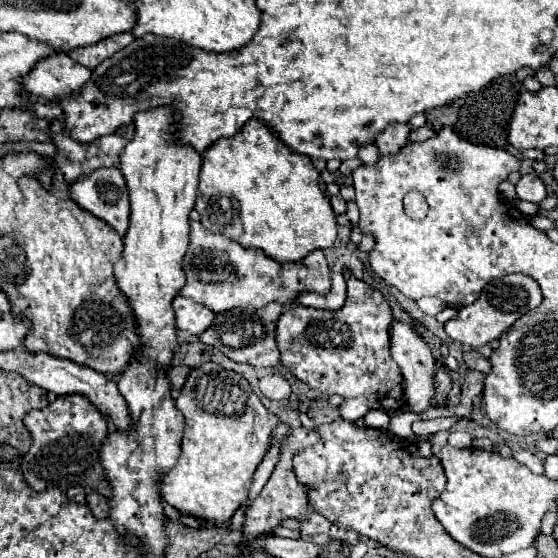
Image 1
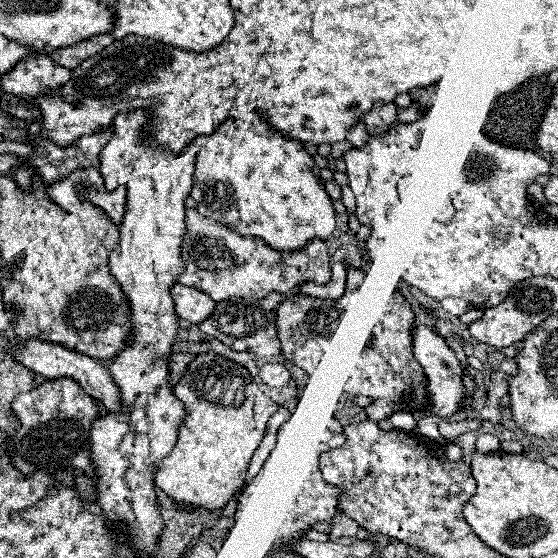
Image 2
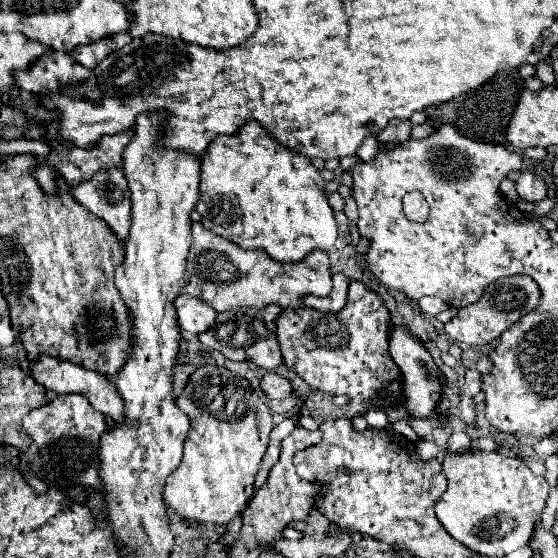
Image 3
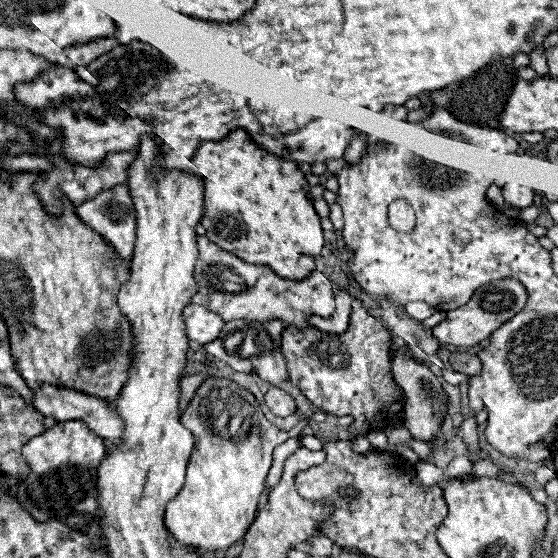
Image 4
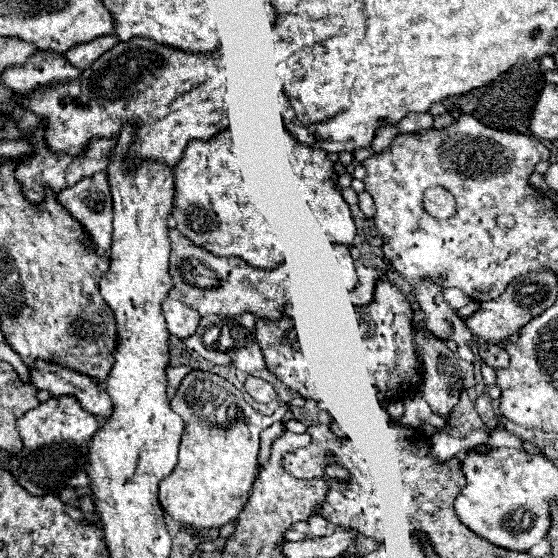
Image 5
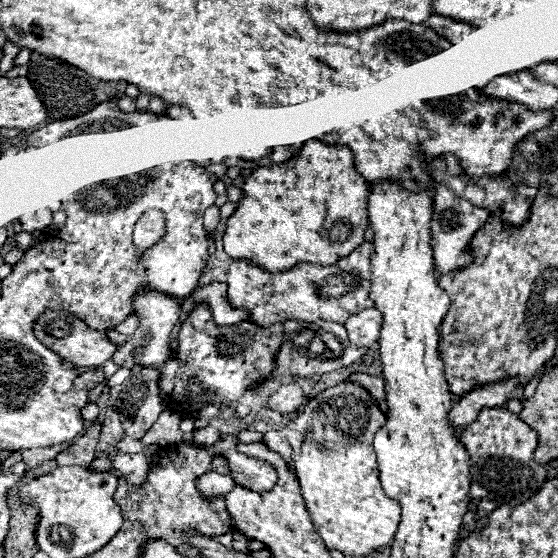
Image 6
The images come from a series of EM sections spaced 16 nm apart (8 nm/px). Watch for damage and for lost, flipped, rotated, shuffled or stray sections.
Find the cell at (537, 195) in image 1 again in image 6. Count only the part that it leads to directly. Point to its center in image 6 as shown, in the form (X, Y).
(34, 216)

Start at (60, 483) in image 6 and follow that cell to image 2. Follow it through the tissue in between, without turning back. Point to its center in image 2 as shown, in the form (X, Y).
(523, 508)

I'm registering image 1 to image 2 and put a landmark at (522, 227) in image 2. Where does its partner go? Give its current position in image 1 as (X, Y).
(495, 224)

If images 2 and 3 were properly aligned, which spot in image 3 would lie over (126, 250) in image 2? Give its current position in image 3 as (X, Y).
(131, 263)

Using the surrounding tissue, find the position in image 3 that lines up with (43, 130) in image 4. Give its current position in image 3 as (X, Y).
(39, 114)

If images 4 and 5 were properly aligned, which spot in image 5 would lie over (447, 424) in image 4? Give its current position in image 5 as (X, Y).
(463, 398)

